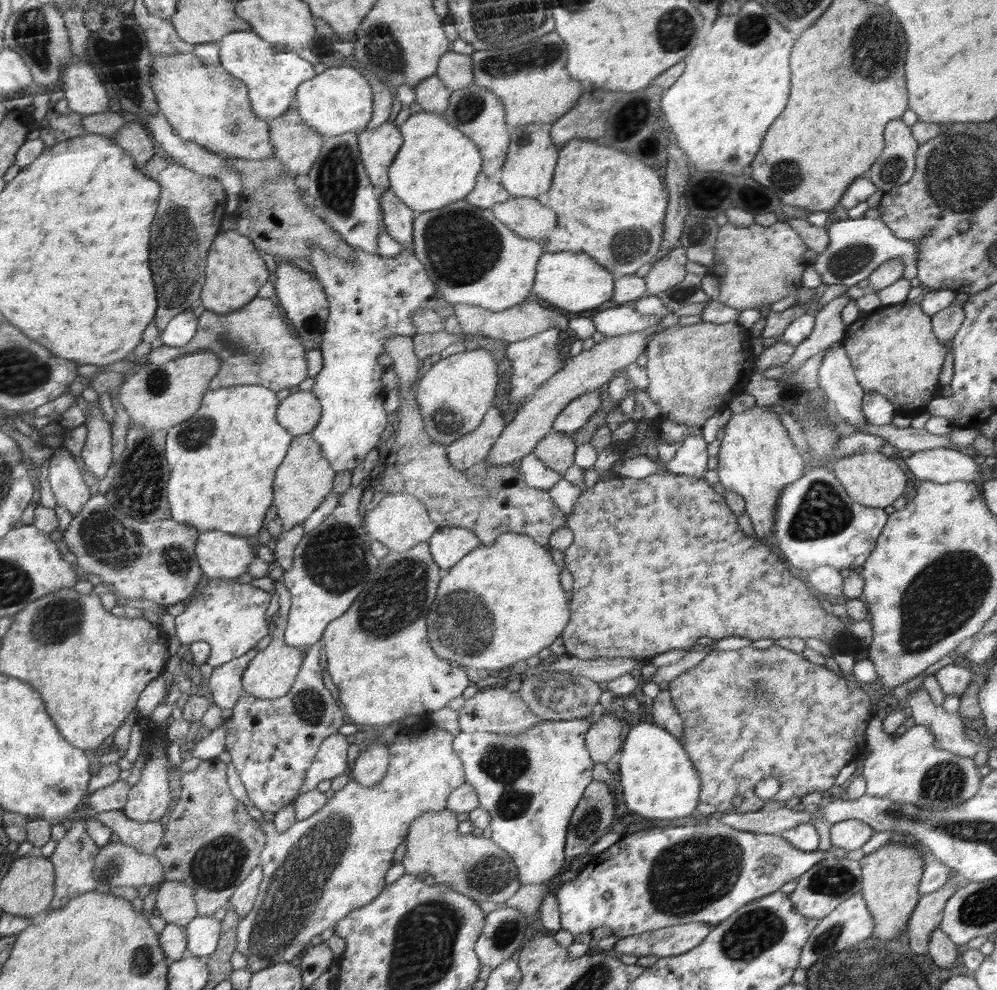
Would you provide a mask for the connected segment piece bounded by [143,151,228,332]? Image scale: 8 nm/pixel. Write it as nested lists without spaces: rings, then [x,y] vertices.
[[[163,151],[154,155],[143,171],[163,185],[160,218],[156,218],[152,236],[152,270],[156,270],[156,284],[160,286],[157,328],[163,332],[173,318],[183,312],[193,312],[194,304],[203,297],[209,254],[214,240],[223,232],[225,218],[222,216],[226,214],[228,196],[220,180],[184,166]]]

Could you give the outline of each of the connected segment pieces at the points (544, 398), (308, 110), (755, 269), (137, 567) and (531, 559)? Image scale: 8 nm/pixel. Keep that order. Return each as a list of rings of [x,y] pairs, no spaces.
[[[638,331],[620,336],[606,337],[601,343],[596,343],[590,350],[583,350],[568,359],[564,368],[554,377],[544,382],[531,396],[531,399],[519,407],[513,420],[508,423],[499,440],[495,442],[489,456],[486,458],[492,466],[512,465],[514,460],[520,460],[532,453],[535,446],[542,441],[547,433],[554,428],[556,417],[567,406],[582,397],[583,394],[600,389],[610,382],[618,372],[623,372],[629,364],[635,362],[642,351],[647,348],[653,336],[652,331]]]
[[[348,64],[329,67],[311,81],[304,82],[298,88],[293,108],[299,111],[303,121],[316,129],[325,138],[335,137],[352,131],[363,131],[373,117],[370,82],[358,70]]]
[[[777,221],[770,226],[724,224],[718,232],[714,258],[725,268],[723,274],[717,276],[720,282],[718,301],[740,312],[748,308],[758,309],[765,304],[772,305],[790,294],[796,294],[804,286],[808,266],[813,265],[811,247],[786,221]]]
[[[104,494],[93,496],[84,511],[74,517],[65,538],[73,558],[86,571],[100,576],[102,582],[117,593],[124,593],[131,599],[153,600],[164,607],[174,606],[180,602],[187,603],[198,584],[207,576],[198,552],[202,532],[194,526],[176,522],[174,518],[152,523],[136,521],[118,511]]]
[[[506,533],[491,546],[481,545],[472,550],[456,570],[448,570],[448,578],[440,582],[440,598],[432,605],[432,616],[428,616],[428,638],[436,646],[436,654],[448,659],[455,666],[476,669],[492,668],[493,674],[500,674],[500,668],[512,666],[524,658],[536,658],[540,650],[556,646],[568,627],[570,600],[572,594],[562,588],[560,566],[556,566],[556,554],[549,545],[540,546],[530,536]]]

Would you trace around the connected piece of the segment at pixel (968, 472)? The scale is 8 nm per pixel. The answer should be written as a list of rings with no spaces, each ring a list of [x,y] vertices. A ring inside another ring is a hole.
[[[940,447],[903,455],[906,466],[920,481],[946,484],[970,482],[980,476],[978,464],[958,449]]]

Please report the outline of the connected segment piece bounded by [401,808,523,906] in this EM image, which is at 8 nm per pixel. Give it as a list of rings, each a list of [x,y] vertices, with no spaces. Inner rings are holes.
[[[445,808],[440,812],[421,814],[407,834],[407,853],[401,863],[406,874],[429,872],[438,884],[446,884],[460,894],[468,895],[476,902],[492,902],[496,905],[515,896],[522,881],[515,861],[503,847],[483,835],[458,834],[454,811]]]

